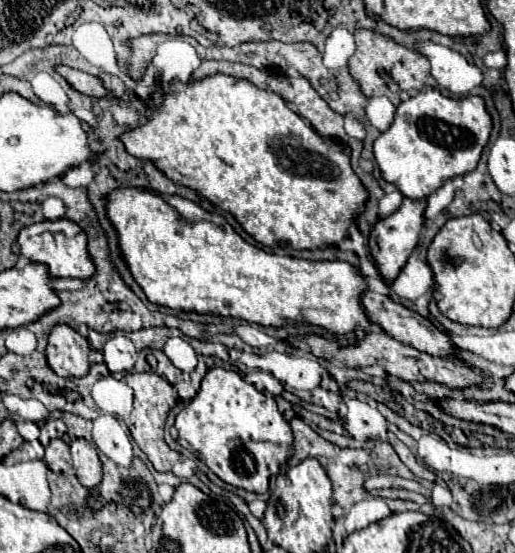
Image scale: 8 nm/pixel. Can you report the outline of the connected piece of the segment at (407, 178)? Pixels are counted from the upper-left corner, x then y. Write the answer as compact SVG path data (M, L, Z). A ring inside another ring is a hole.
M423 89L399 103L395 121L373 143L381 177L409 199L425 199L445 181L475 169L491 133L491 117L481 97L447 99L437 89Z

